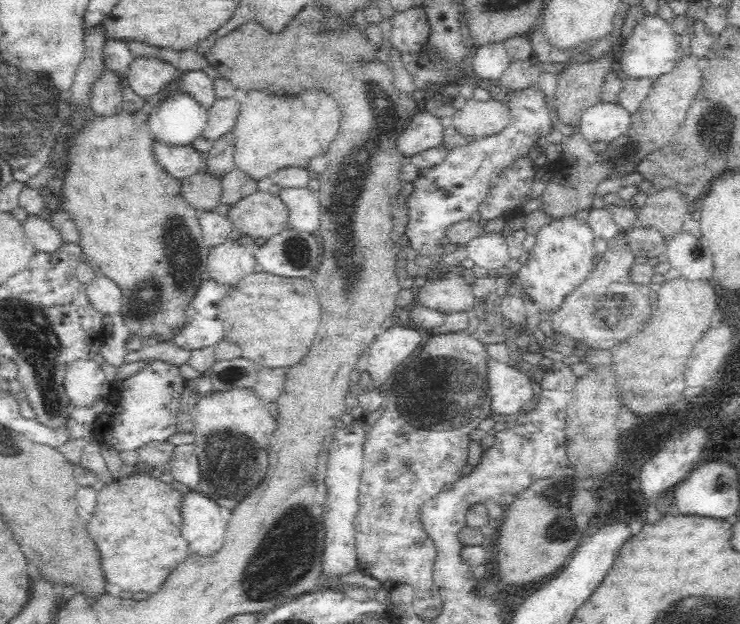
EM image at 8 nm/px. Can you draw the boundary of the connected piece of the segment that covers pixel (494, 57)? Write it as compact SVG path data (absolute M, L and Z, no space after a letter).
M490 43L476 49L472 58L474 80L496 80L510 66L511 58L503 43Z

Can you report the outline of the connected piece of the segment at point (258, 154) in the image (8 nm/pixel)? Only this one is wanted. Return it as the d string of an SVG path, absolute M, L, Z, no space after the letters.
M318 86L306 88L296 96L286 96L286 94L270 96L255 88L246 94L246 100L242 102L242 108L240 108L240 116L232 130L236 140L236 154L233 155L233 162L236 167L256 180L263 179L280 168L290 166L304 168L308 164L304 158L324 155L324 152L328 152L330 144L338 134L340 120L342 120L342 112L338 108L338 102L330 100L330 94L326 90L322 92L322 88Z

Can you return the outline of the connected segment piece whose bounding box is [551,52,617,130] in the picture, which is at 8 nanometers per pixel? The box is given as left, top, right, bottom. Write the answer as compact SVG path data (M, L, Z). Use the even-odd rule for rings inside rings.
M612 52L605 54L597 61L572 64L558 75L557 87L551 100L555 124L570 127L572 130L575 126L579 126L584 111L601 101L601 86L604 84L606 72L613 68L613 56L617 54Z

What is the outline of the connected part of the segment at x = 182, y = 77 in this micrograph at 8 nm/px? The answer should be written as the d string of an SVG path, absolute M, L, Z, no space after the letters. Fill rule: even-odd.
M201 70L180 71L174 79L178 82L175 92L192 96L202 108L212 106L216 98L212 91L212 79L206 73Z

